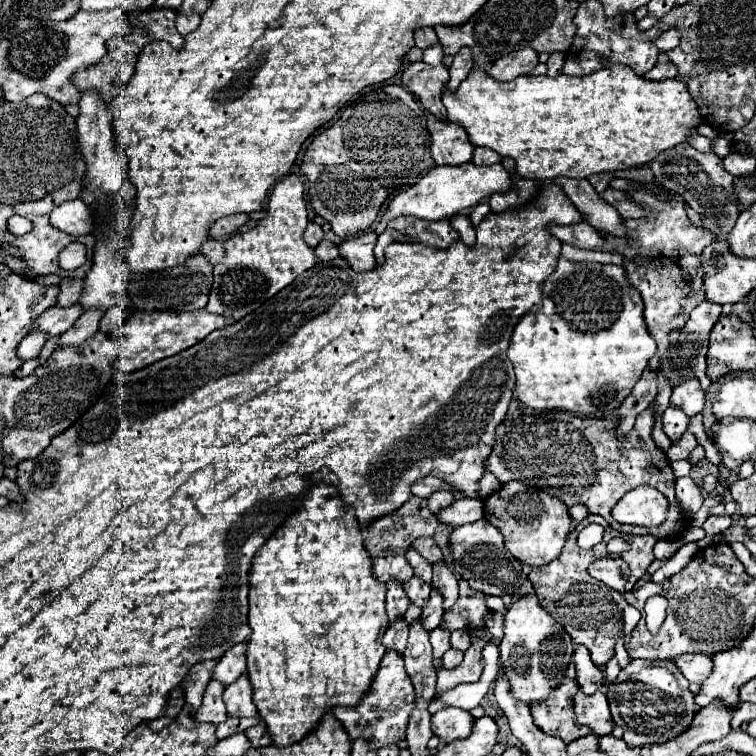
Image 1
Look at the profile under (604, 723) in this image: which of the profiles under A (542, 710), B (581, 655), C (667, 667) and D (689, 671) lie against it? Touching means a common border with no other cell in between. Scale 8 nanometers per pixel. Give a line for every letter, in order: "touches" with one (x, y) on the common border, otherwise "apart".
A: touches (575, 716)
B: touches (586, 693)
C: touches (609, 710)
D: apart

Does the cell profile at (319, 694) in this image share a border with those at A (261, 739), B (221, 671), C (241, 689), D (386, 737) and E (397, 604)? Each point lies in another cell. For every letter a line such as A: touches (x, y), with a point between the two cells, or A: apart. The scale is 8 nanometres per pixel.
A: touches (267, 730)
B: touches (245, 658)
C: touches (253, 693)
D: touches (368, 687)
E: touches (385, 604)

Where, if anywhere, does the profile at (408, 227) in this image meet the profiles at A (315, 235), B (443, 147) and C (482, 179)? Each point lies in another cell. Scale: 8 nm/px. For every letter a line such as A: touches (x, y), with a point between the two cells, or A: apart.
A: apart
B: apart
C: touches (412, 216)

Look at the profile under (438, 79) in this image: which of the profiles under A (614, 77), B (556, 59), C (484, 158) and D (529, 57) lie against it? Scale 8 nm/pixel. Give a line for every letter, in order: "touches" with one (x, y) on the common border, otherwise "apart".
A: touches (442, 102)
B: apart
C: apart
D: apart

